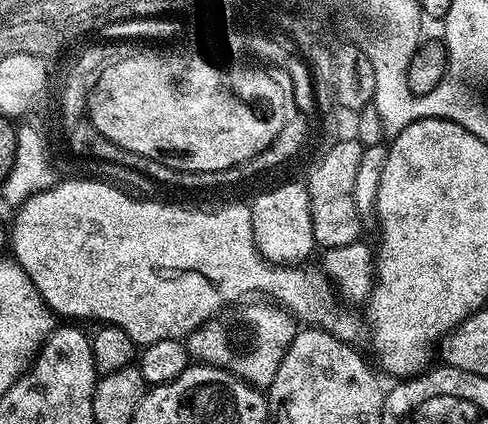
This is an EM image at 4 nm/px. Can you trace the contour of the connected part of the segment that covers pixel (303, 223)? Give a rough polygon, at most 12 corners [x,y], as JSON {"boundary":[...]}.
{"boundary":[[303,182],[250,203],[256,250],[300,265],[316,242]]}

